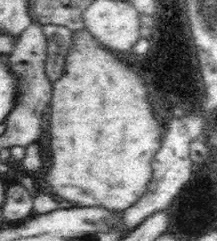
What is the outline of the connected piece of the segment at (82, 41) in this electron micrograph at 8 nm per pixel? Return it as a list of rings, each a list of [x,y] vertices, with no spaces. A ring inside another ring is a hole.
[[[82,28],[74,34],[75,46],[67,57],[67,64],[64,72],[60,74],[61,78],[53,84],[52,98],[49,103],[52,108],[50,117],[50,130],[46,133],[50,134],[50,170],[46,174],[46,183],[52,188],[52,192],[56,196],[62,198],[62,204],[76,208],[92,208],[101,207],[101,210],[109,211],[110,214],[119,214],[126,211],[136,204],[136,200],[146,192],[148,184],[152,178],[152,159],[156,151],[161,147],[161,137],[163,136],[162,127],[164,126],[161,119],[153,110],[153,106],[149,101],[149,93],[146,89],[144,79],[134,72],[132,64],[126,63],[125,60],[119,60],[114,54],[111,54],[109,49],[101,47],[99,43],[89,33]]]

